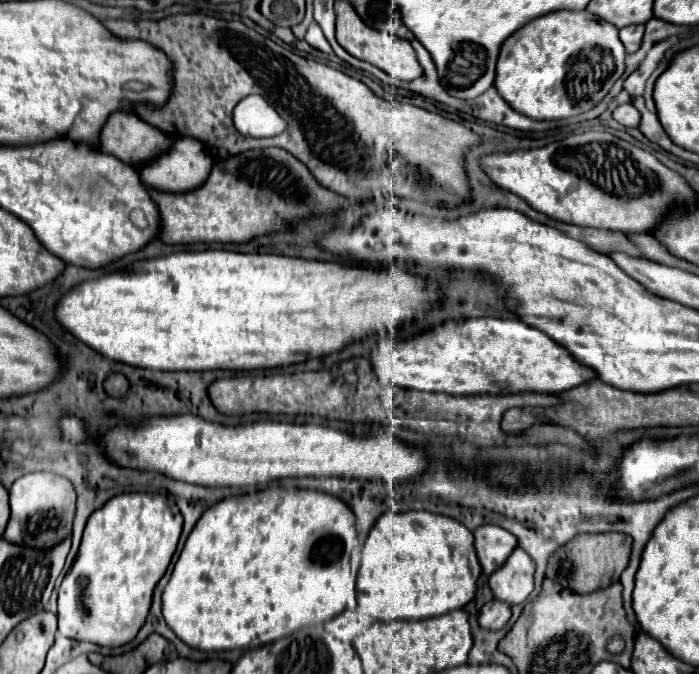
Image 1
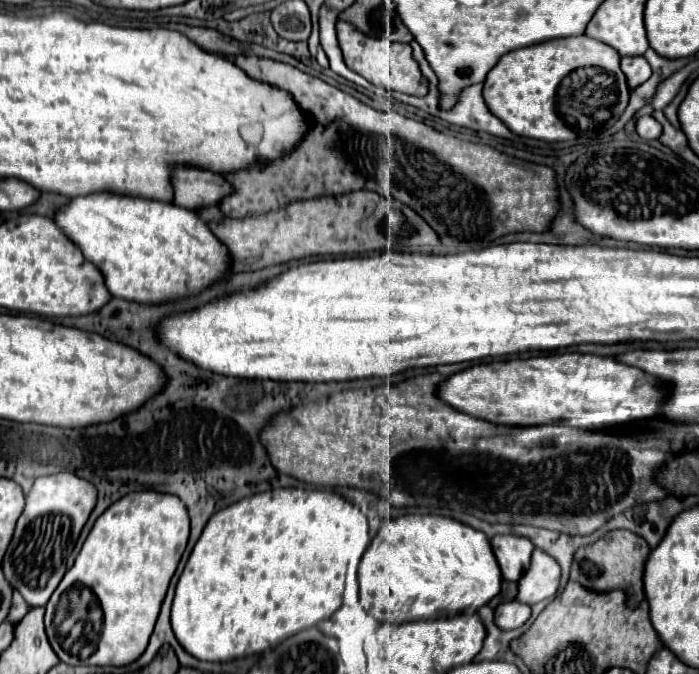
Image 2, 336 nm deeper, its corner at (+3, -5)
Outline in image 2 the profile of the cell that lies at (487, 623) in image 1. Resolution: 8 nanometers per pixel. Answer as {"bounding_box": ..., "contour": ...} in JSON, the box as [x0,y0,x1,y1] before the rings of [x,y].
{"bounding_box":[495,601,531,629],"contour":[[[509,601],[509,603],[501,603],[495,609],[495,623],[501,629],[517,629],[521,627],[531,615],[531,607],[523,605],[519,601]]]}

